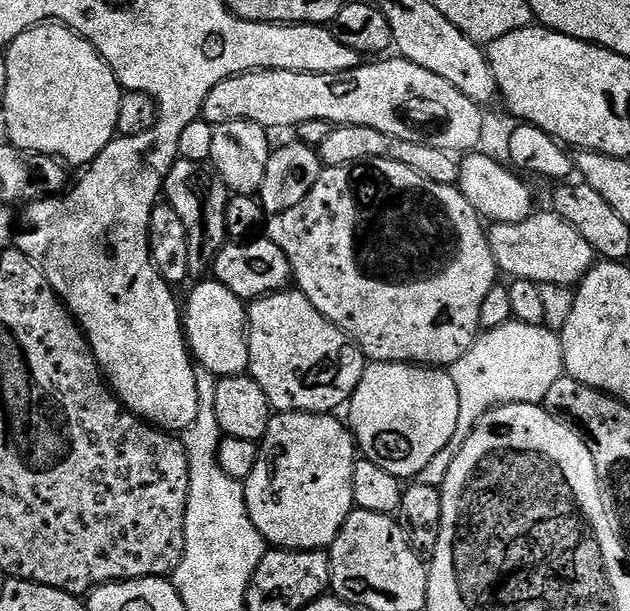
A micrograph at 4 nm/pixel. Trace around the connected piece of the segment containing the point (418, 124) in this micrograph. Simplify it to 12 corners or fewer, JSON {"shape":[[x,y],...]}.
{"shape":[[406,59],[246,71],[200,118],[478,150],[482,108]]}

